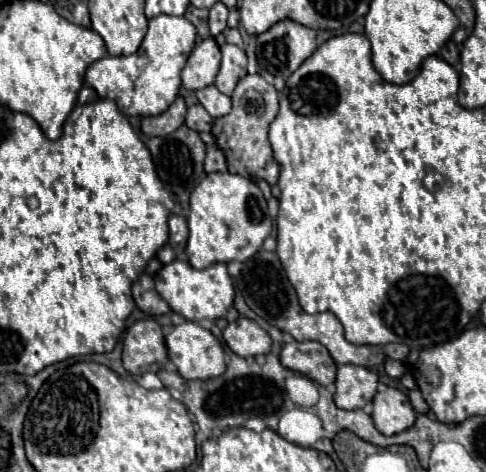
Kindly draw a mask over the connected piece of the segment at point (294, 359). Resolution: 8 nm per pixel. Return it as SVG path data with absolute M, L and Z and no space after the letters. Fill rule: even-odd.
M290 341L284 343L280 361L286 369L302 373L320 385L330 385L336 377L336 363L328 349L318 341Z

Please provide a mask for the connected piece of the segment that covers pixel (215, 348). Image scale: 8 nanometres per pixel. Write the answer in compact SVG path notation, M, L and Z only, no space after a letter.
M182 321L180 325L174 325L164 341L168 349L168 359L174 363L176 371L184 379L210 379L210 377L222 375L226 369L220 341L208 329L200 327L194 321Z

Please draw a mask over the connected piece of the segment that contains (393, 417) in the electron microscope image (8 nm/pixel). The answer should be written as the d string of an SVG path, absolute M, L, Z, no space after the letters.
M386 387L378 391L372 399L372 419L380 433L396 435L412 427L416 413L406 397L406 393Z

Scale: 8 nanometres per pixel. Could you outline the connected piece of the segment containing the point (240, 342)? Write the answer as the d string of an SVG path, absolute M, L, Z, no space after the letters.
M240 317L226 325L222 331L226 345L240 357L254 357L266 355L270 351L270 337L268 333L258 327L252 319Z

